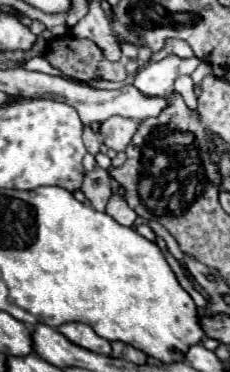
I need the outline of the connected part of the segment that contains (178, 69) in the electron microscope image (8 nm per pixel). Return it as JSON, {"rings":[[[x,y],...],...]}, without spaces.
{"rings":[[[169,54],[167,58],[145,66],[137,78],[135,78],[135,86],[145,92],[145,94],[153,94],[153,96],[161,96],[173,90],[173,82],[175,78],[183,76],[183,74],[193,74],[195,68],[199,66],[199,58],[179,58],[175,54]]]}

